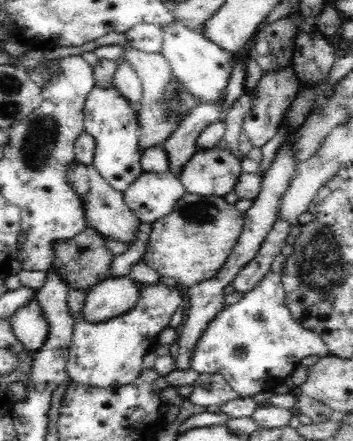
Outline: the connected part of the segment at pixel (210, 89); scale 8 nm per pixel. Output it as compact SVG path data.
M175 20L173 24L165 26L163 29L162 55L169 61L172 73L187 92L190 92L198 101L207 104L219 106L223 96L225 96L225 88L229 84L231 78L231 70L233 70L233 62L235 56L211 42L202 31L195 31L187 28L180 20Z

